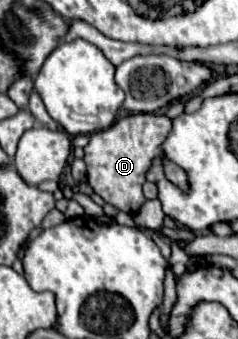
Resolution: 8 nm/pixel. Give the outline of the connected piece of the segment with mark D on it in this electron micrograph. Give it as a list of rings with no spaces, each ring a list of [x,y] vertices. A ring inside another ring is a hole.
[[[136,113],[118,119],[104,131],[90,135],[90,143],[84,147],[84,161],[88,165],[88,183],[106,203],[120,211],[136,215],[146,201],[142,185],[146,173],[152,167],[154,157],[160,157],[162,143],[172,129],[172,119],[164,113]]]

